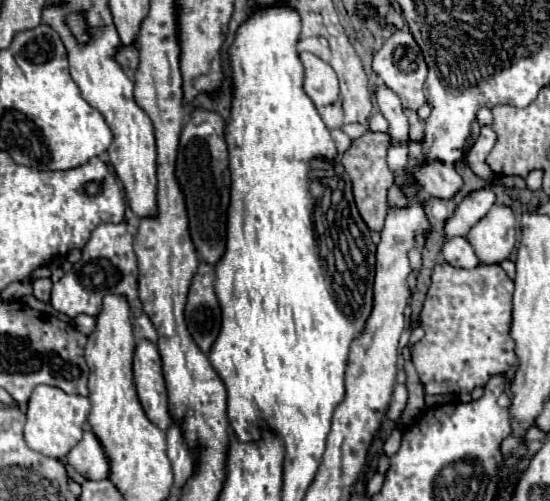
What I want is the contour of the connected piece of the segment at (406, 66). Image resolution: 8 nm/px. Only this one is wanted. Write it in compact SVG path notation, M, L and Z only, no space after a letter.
M397 30L395 34L391 34L387 38L387 42L381 46L381 50L373 56L373 68L381 76L385 86L389 86L391 90L397 92L403 108L419 110L427 102L425 94L423 94L423 84L425 84L425 78L427 78L427 64L425 64L423 52L417 46L411 32Z

